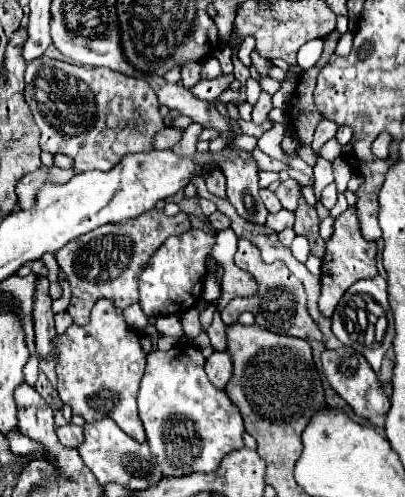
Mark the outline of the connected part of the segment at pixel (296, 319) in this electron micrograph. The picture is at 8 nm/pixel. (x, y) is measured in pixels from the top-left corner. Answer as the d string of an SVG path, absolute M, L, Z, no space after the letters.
M240 240L238 242L238 252L234 254L234 264L242 270L248 270L256 282L260 284L260 294L252 296L252 298L234 298L226 304L226 308L222 310L222 320L224 324L232 324L238 320L238 316L242 312L252 312L256 318L256 324L276 332L276 334L286 334L286 336L296 336L296 338L304 338L304 340L322 340L322 332L318 330L316 322L310 318L310 314L306 312L306 294L304 294L304 286L302 282L286 268L284 262L272 262L266 264L260 256L260 250L248 242L248 240Z

